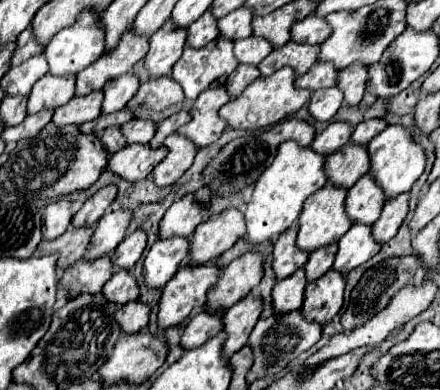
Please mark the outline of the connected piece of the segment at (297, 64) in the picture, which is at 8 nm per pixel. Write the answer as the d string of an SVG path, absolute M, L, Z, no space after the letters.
M289 41L283 47L273 49L267 59L263 59L257 67L261 71L263 77L275 73L281 67L291 67L297 75L303 75L309 71L309 67L319 59L319 47L315 45L301 45L301 43L293 43Z

